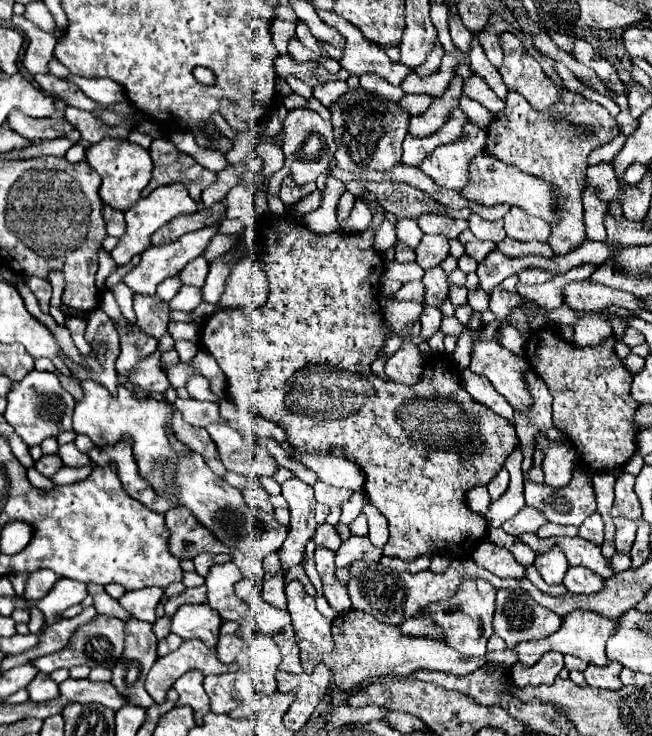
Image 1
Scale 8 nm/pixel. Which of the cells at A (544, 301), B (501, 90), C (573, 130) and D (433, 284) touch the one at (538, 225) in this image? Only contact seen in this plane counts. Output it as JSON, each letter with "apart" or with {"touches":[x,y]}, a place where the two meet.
{"A":"apart","B":"apart","C":{"touches":[549,233]},"D":"apart"}

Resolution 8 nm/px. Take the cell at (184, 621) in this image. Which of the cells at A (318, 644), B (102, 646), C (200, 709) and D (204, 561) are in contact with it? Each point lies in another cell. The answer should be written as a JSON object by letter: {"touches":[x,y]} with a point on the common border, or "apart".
{"A":"apart","B":"apart","C":"apart","D":"apart"}

